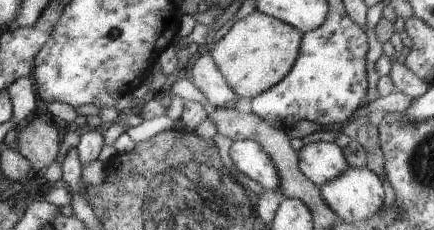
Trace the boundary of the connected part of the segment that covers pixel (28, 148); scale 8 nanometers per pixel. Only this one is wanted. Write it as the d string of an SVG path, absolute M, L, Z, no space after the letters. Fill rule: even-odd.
M37 118L33 122L29 122L23 130L17 132L17 152L21 153L29 162L30 166L36 170L47 167L54 159L59 143L61 141L61 131L59 126L54 126L48 119Z

